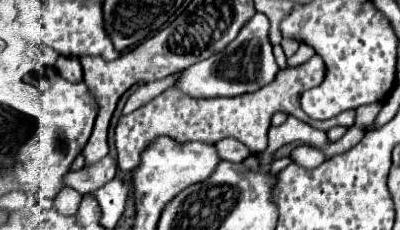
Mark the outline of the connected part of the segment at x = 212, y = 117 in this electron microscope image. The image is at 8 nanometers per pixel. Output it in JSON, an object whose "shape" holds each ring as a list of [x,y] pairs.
{"shape":[[[314,55],[310,61],[296,69],[284,69],[276,75],[276,79],[258,89],[256,93],[246,93],[240,97],[212,97],[212,99],[196,99],[190,97],[178,89],[166,89],[162,95],[158,95],[154,101],[146,103],[138,111],[130,115],[122,115],[116,125],[116,149],[118,149],[118,167],[122,173],[132,173],[140,165],[142,151],[160,135],[166,135],[178,143],[186,141],[204,141],[204,143],[218,143],[224,137],[234,137],[242,141],[254,155],[262,153],[268,145],[268,127],[274,113],[282,111],[286,115],[294,115],[302,119],[308,125],[314,125],[316,129],[328,131],[330,127],[342,125],[352,127],[356,113],[348,111],[340,117],[332,117],[328,121],[314,121],[306,117],[306,113],[300,109],[300,95],[306,89],[312,89],[324,81],[324,61],[322,57]]]}

